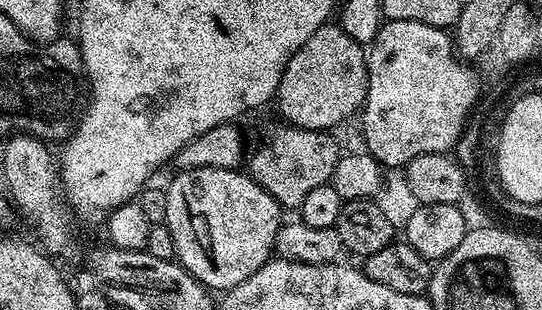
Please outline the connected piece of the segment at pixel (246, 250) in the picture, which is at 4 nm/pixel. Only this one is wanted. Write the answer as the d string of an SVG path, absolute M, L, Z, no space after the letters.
M185 168L177 171L175 174L177 176L169 184L166 184L166 218L164 219L164 223L168 225L170 234L174 234L176 260L180 267L186 269L196 281L209 290L215 290L215 288L227 290L238 286L238 282L246 282L246 278L250 278L250 274L254 274L254 270L262 267L267 260L273 259L276 235L282 223L282 217L280 217L282 209L279 202L258 181L253 180L247 171L234 168Z

